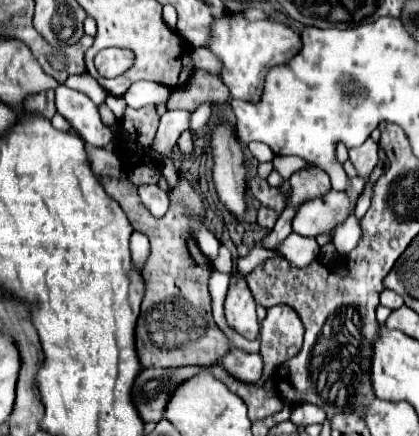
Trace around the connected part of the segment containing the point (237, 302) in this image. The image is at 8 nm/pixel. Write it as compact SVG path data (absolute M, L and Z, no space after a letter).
M238 277L234 285L228 287L228 295L224 301L224 313L230 327L234 327L246 339L258 339L260 325L256 319L256 303L246 285L244 277Z

